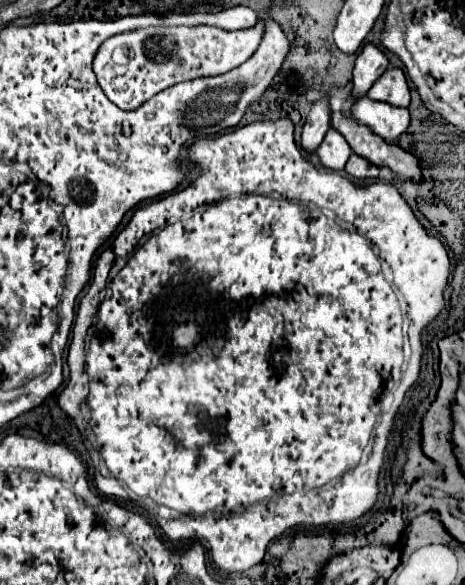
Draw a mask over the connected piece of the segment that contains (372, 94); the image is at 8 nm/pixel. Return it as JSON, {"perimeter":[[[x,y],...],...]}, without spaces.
{"perimeter":[[[400,67],[386,69],[384,75],[380,75],[380,79],[376,79],[376,83],[370,87],[368,97],[406,107],[410,103],[410,87],[404,71]]]}

